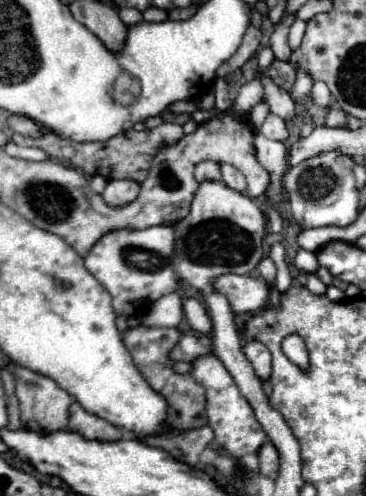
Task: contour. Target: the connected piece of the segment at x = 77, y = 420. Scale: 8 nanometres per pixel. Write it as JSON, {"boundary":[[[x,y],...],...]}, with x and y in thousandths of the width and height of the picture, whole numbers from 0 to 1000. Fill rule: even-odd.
{"boundary":[[[197,810],[197,819],[191,819],[186,863],[213,867],[224,879],[262,883],[262,887],[322,887],[333,879],[328,863],[317,863],[311,855],[290,851],[273,839],[235,831],[213,810]]]}

